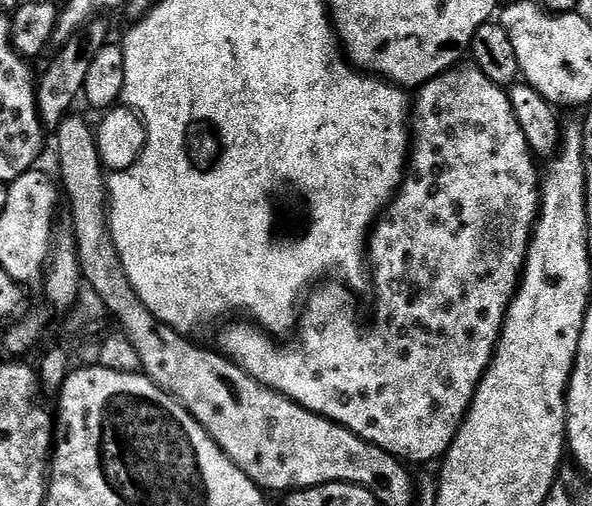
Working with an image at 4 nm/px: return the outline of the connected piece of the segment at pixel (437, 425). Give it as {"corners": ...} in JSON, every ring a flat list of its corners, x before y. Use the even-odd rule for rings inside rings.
{"corners":[[463,64,458,68,452,68,445,74,438,74,433,80,429,80,424,86,418,87,416,98,413,98,413,105,409,110,409,161,403,176,403,184,399,187,398,194,391,199,387,204,387,209,379,215,374,226,369,231,369,241,365,251,366,261,369,263,369,282,371,278,371,286,375,289,375,311,371,314,371,331,362,330,359,327,359,318,355,315,355,302,351,299,351,294,346,290,348,287,343,284,335,284,339,286,323,286,310,291,311,299,307,302,307,307,302,310,297,318,297,331,299,330,299,346,275,346,276,339,265,333,258,325,250,324,251,326,227,326,219,334,219,346,217,345,218,353,224,358,228,358,230,362,235,362,249,376,253,376,253,380,257,380,261,385,267,386,271,390,276,390,279,394,283,394,289,400,293,400,301,408,305,408,309,412,313,412,322,418,328,418,329,421,335,422,339,426,344,426,349,432,353,432,357,436,361,436,361,440,365,440,369,444,373,444,377,448,381,448,385,452,389,452,394,458,402,460,404,463,412,464,411,462,435,462,446,455,448,448,453,444,453,440,457,436,457,432,461,428,461,424,465,420,465,416,471,407,473,396,477,392,477,388,483,379,483,373,489,368,491,357,495,355,495,346,499,343,499,333,503,330,503,321,507,315,507,309,513,299,515,299,515,291,519,289,519,280,523,277,523,265,527,262,527,246,531,242,531,233,535,231,535,220,539,216,539,199,541,197,541,174,535,165,536,159,533,157,529,144,525,140,525,132,521,132,521,124,517,124,517,116,513,116,513,108,511,102,507,98,507,90,504,87,493,84,493,80,489,80,489,76,485,76,485,72,481,72,474,64]]}

